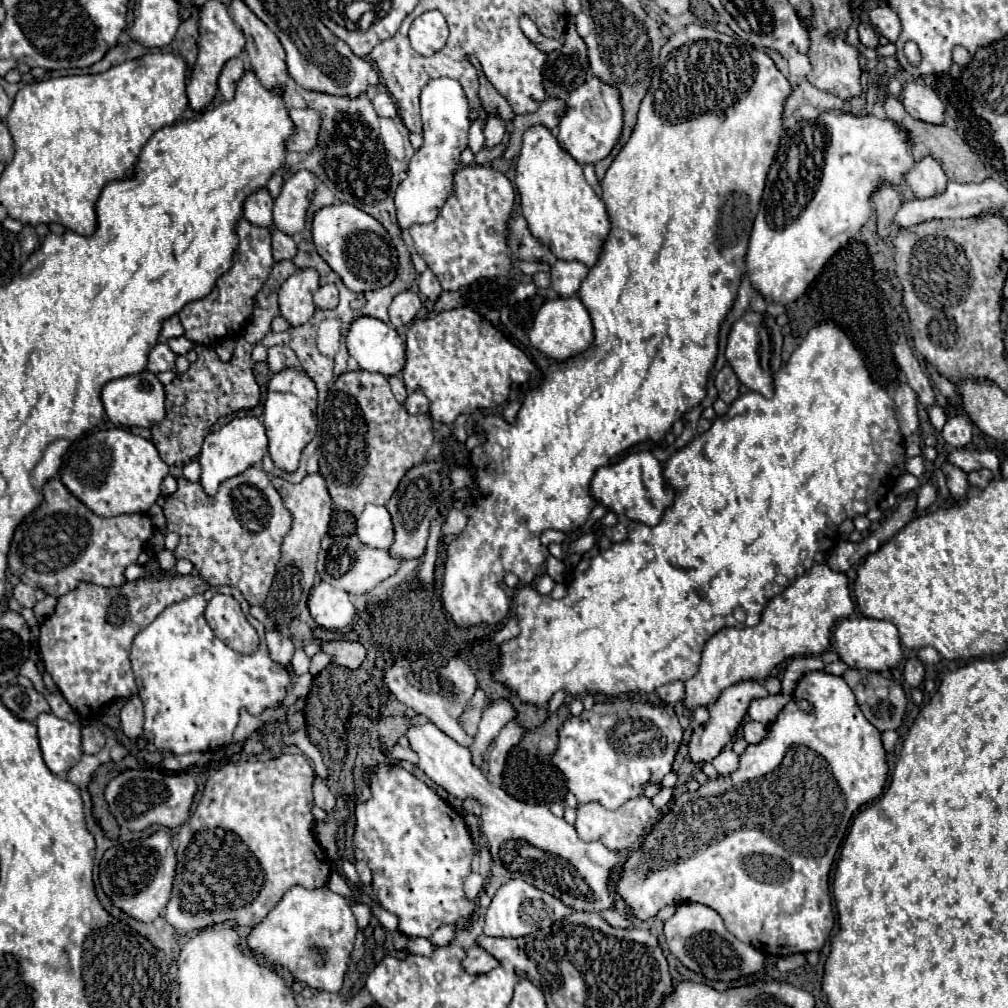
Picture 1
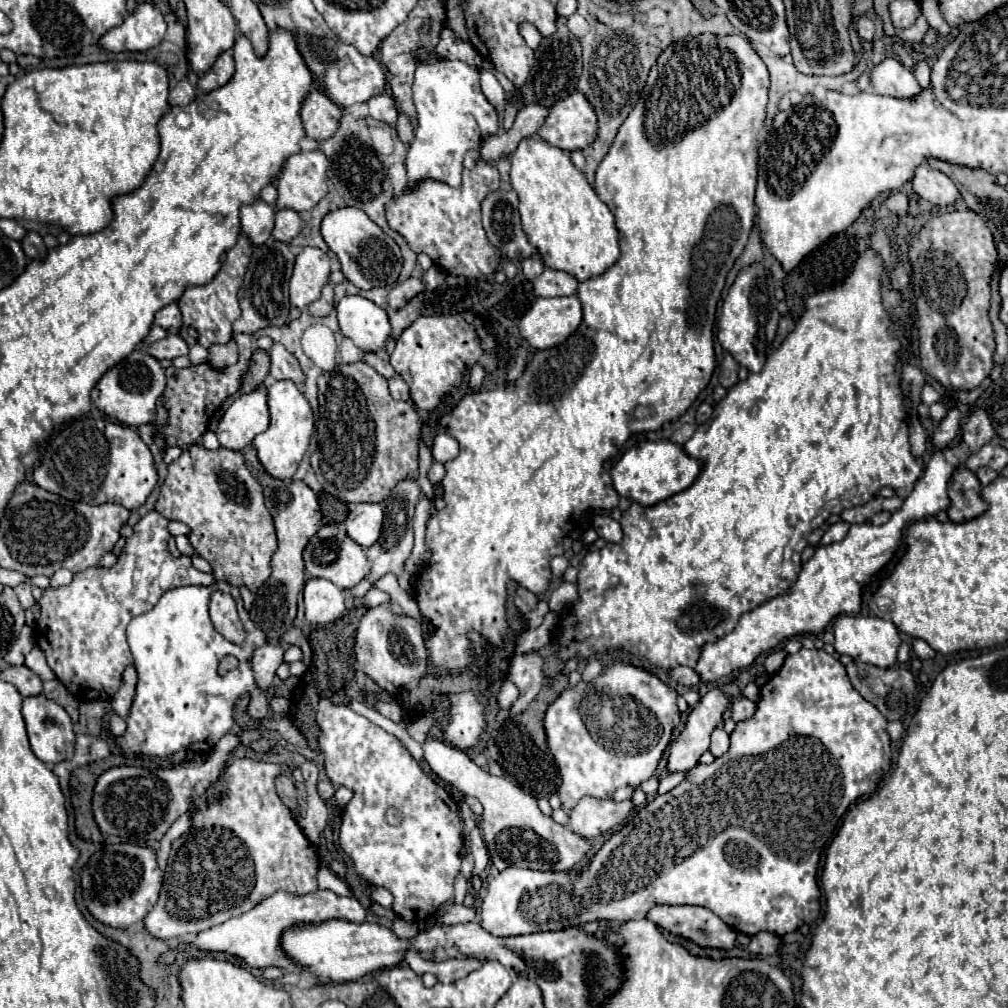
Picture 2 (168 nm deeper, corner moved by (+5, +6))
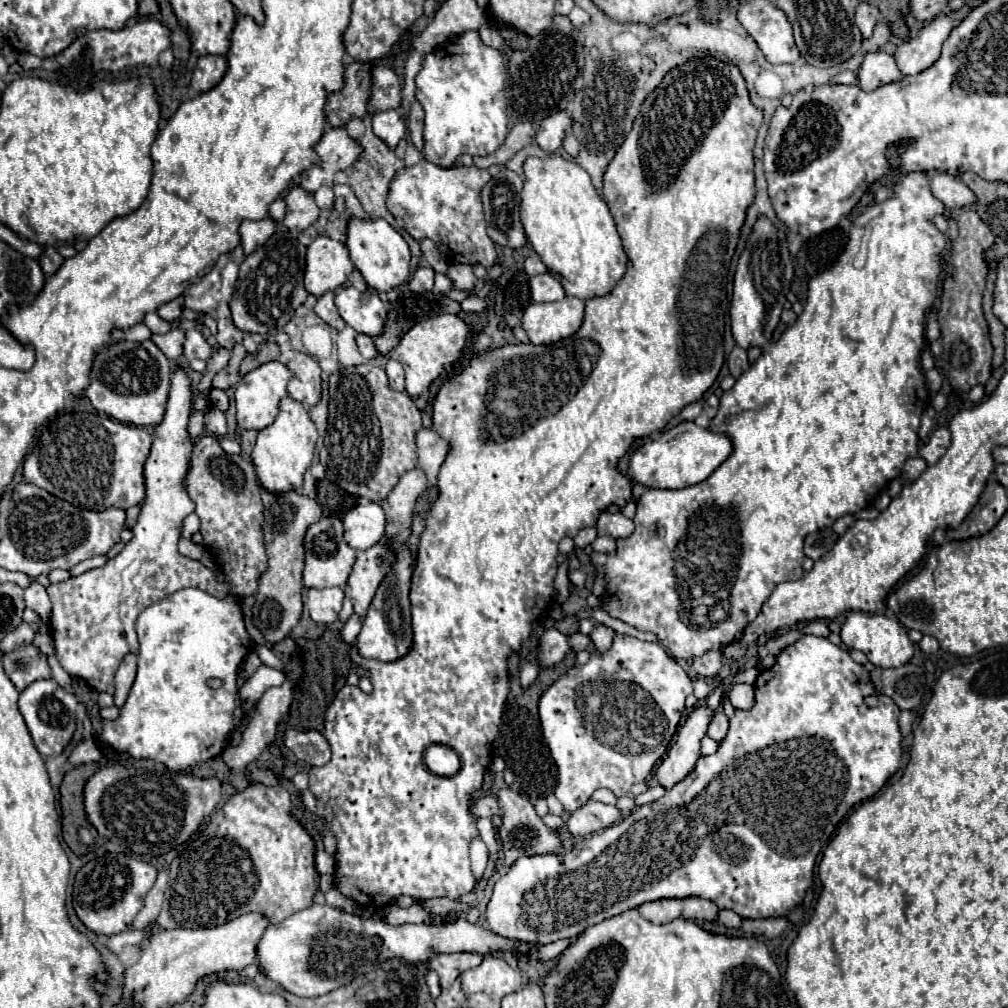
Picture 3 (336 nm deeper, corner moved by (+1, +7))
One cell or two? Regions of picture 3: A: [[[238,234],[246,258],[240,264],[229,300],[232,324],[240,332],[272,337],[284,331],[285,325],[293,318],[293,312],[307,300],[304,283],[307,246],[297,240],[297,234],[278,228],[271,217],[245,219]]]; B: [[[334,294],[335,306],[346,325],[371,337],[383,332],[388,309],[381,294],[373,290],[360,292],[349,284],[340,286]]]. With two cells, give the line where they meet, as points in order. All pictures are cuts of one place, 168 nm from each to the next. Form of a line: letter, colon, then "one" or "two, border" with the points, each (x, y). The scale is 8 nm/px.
A: two, border (277, 227), (264, 243), (246, 256)
B: one

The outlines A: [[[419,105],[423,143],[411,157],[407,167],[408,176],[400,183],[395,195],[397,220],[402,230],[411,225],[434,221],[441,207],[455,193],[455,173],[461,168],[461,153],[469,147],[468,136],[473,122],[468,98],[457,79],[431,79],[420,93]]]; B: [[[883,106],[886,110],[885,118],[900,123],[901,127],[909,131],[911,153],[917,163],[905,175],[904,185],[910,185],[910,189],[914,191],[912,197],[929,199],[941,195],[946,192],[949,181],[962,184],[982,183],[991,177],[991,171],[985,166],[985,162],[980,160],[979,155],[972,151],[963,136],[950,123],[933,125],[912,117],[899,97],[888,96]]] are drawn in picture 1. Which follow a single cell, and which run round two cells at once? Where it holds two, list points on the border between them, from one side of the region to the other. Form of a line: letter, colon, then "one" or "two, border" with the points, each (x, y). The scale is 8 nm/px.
A: one
B: two, border (916, 161), (924, 156), (931, 156), (939, 164), (949, 180)

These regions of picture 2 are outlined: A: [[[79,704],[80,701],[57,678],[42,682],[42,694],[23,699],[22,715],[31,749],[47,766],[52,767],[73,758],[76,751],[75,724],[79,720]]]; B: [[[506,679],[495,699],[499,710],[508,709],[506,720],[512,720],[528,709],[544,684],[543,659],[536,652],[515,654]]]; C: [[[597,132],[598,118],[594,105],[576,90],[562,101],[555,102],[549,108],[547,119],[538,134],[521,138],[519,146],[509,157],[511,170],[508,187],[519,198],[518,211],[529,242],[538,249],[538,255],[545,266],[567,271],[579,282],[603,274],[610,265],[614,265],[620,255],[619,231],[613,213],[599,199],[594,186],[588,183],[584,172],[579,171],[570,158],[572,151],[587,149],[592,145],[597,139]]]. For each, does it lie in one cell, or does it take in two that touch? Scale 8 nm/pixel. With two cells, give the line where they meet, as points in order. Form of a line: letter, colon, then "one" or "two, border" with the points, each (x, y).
A: two, border (41, 694), (54, 700), (66, 712), (74, 725)
B: two, border (506, 679), (508, 678), (518, 690), (518, 696), (509, 709)
C: two, border (537, 135), (554, 146), (562, 148), (569, 154)

